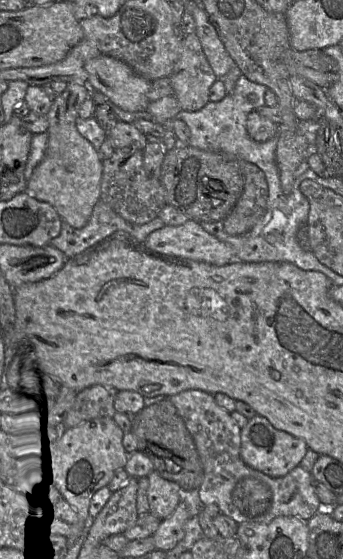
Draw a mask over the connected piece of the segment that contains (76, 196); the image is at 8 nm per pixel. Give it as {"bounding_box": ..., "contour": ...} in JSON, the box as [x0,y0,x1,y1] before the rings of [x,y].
{"bounding_box":[26,82,103,229],"contour":[[[69,82],[64,92],[53,100],[46,115],[49,127],[45,156],[27,181],[26,190],[35,199],[52,205],[61,220],[76,229],[89,222],[95,204],[101,199],[103,161],[76,128],[80,107],[90,96],[91,89],[87,84]]]}

